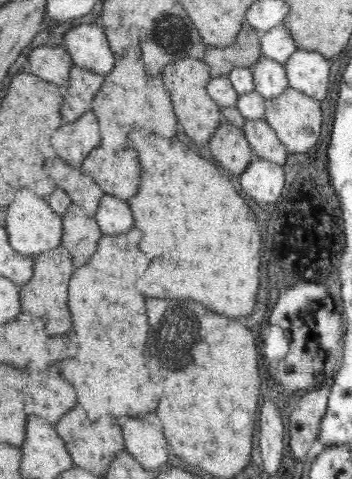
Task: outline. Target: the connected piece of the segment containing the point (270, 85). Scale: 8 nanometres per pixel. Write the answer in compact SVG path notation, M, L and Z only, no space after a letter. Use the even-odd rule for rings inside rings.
M266 57L258 60L250 68L254 90L258 91L265 99L280 96L289 87L284 67L284 65Z

